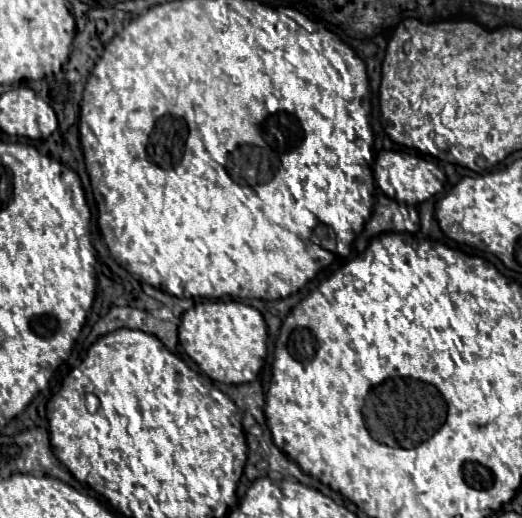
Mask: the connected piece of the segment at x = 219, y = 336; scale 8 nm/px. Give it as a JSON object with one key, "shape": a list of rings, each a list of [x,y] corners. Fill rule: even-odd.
{"shape":[[[239,300],[197,303],[183,313],[179,325],[179,343],[185,353],[203,373],[219,383],[238,385],[255,380],[263,367],[267,338],[267,325],[261,313]]]}

